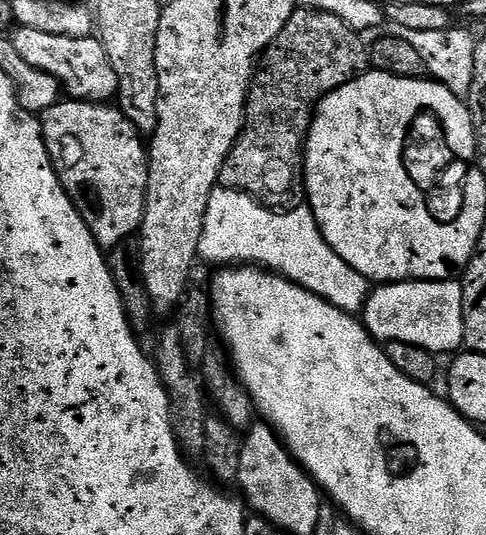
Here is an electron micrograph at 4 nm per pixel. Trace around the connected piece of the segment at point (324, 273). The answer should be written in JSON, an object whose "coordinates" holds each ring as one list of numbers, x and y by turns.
{"coordinates":[[218,186,210,194,210,202,206,206,206,218,204,219,204,225,202,226,202,238,198,242,198,250,200,251,199,259,204,260,208,264,216,264,215,266,259,266,265,270,271,270,281,276,287,278,287,280,293,280,298,286,302,286,306,290,310,290,315,296,321,296,326,302,330,302,334,306,338,306,338,310,343,312,350,312,353,314,363,313,364,304,368,301,368,293,370,291,370,281,366,279,362,274,358,274,358,270,354,270,346,262,342,262,342,258,338,258,338,254,334,254,334,250,330,250,330,246,326,242,326,238,322,238,320,233,320,227,318,222,314,218,312,209,307,206,296,206,291,210,273,210,271,208,264,207,263,204,259,204,252,196,248,196,245,192,239,192,233,188,226,188]]}

